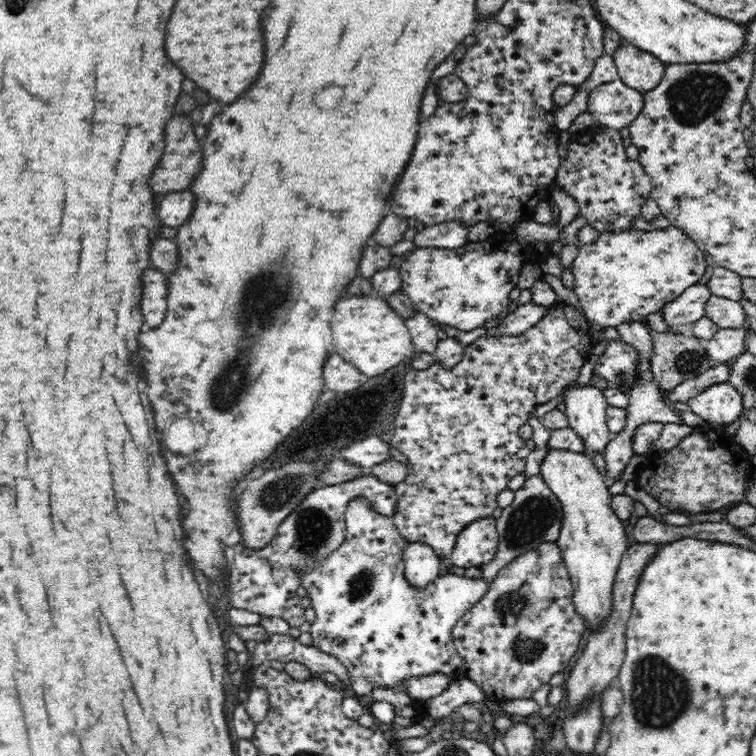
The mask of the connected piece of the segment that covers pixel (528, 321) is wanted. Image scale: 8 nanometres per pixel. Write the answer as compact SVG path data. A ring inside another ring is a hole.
M532 302L516 307L505 318L498 322L492 330L486 330L484 335L488 337L516 336L532 328L544 314L546 307L538 306Z

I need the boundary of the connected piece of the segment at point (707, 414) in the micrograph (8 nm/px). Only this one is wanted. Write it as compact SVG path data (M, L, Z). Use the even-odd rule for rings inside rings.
M727 382L705 388L687 400L690 410L708 423L729 425L738 420L742 412L741 394Z

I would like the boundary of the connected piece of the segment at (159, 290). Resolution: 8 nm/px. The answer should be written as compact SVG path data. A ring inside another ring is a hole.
M153 267L143 272L141 313L146 327L157 327L165 319L169 293L168 276Z

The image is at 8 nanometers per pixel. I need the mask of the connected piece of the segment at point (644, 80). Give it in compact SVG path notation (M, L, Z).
M624 43L619 47L613 54L613 60L621 81L641 93L658 86L666 66L634 45Z

